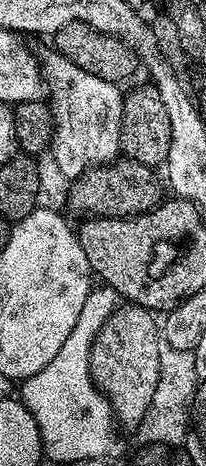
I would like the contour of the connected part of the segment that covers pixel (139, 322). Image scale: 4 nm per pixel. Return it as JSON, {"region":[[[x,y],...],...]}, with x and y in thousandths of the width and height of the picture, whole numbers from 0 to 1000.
{"region":[[[650,655],[583,657],[510,689],[510,697],[442,734],[442,815],[539,865],[539,884],[602,918],[655,921],[704,895],[718,876],[714,856],[752,822],[752,805],[782,794],[772,779],[772,736],[782,745],[782,710],[762,700],[757,678],[709,659]]]}

